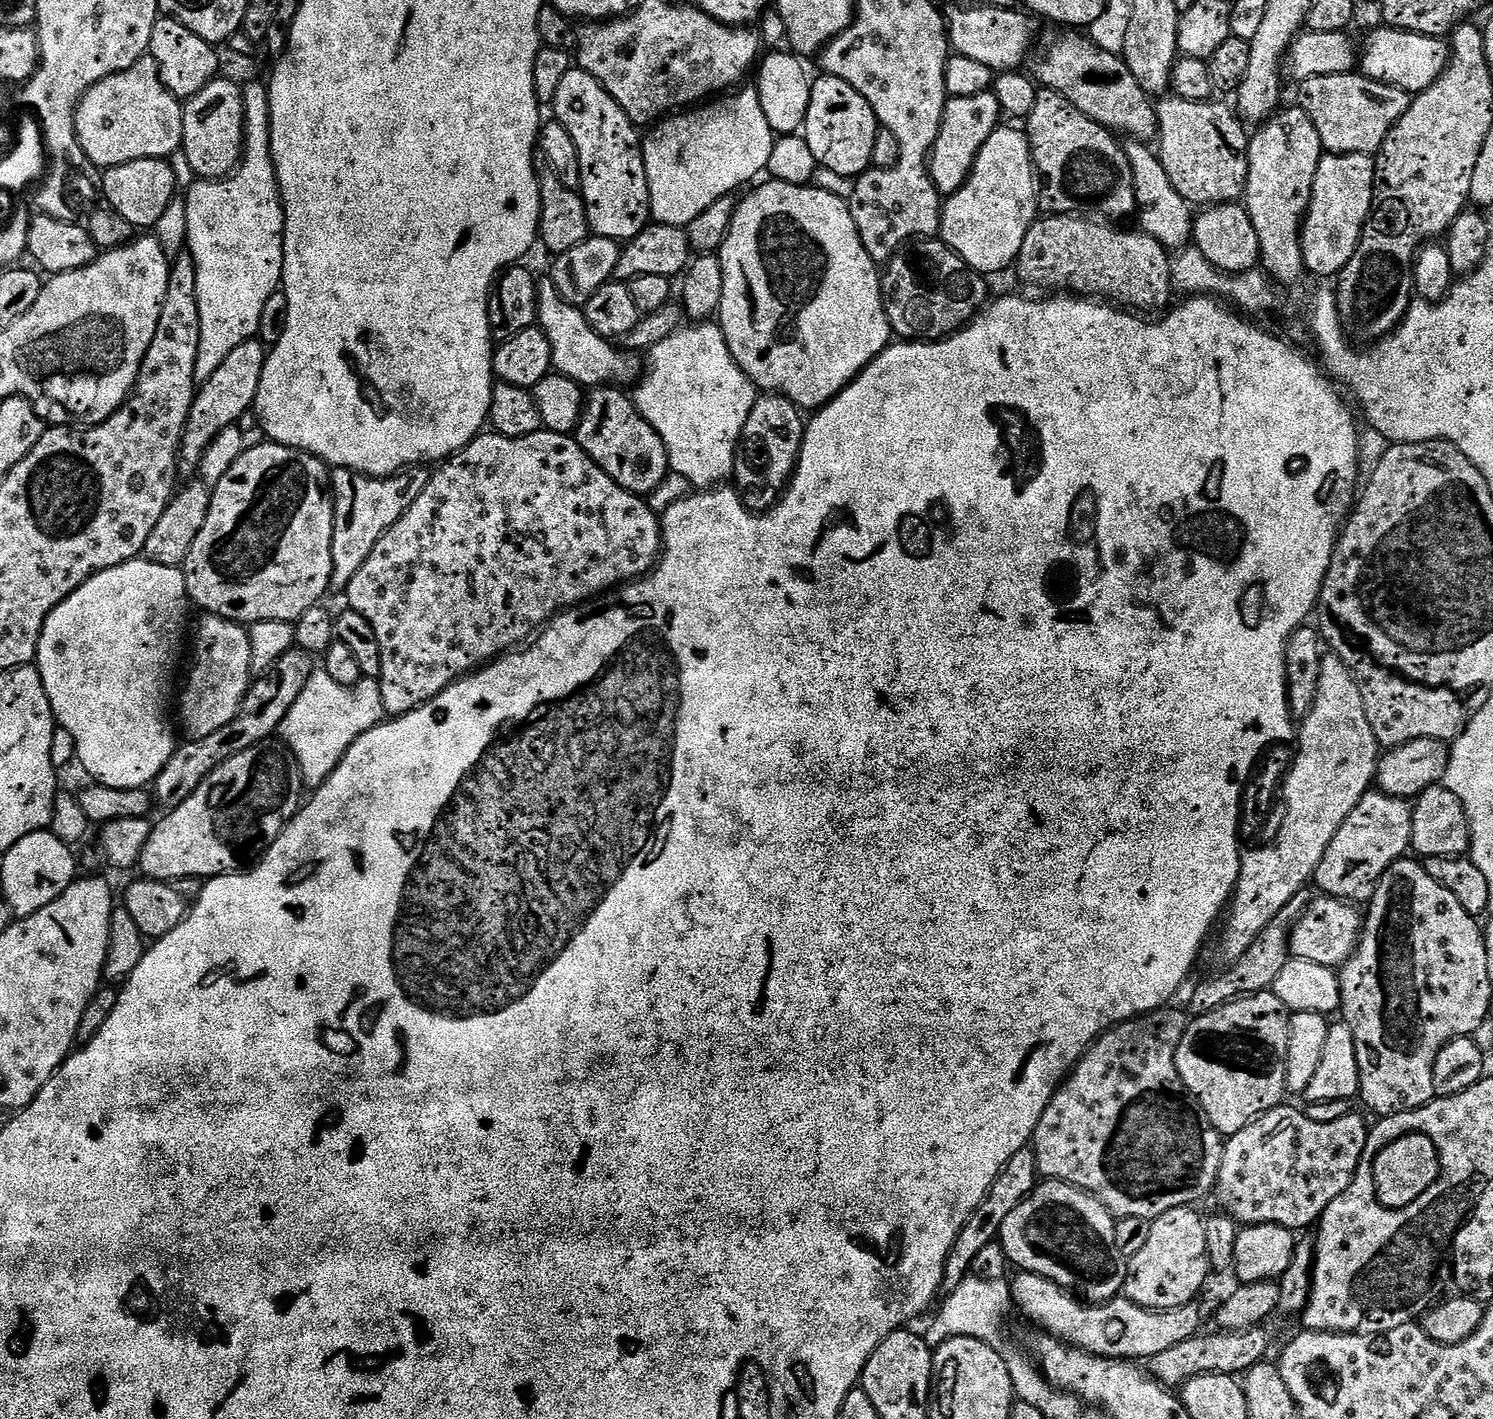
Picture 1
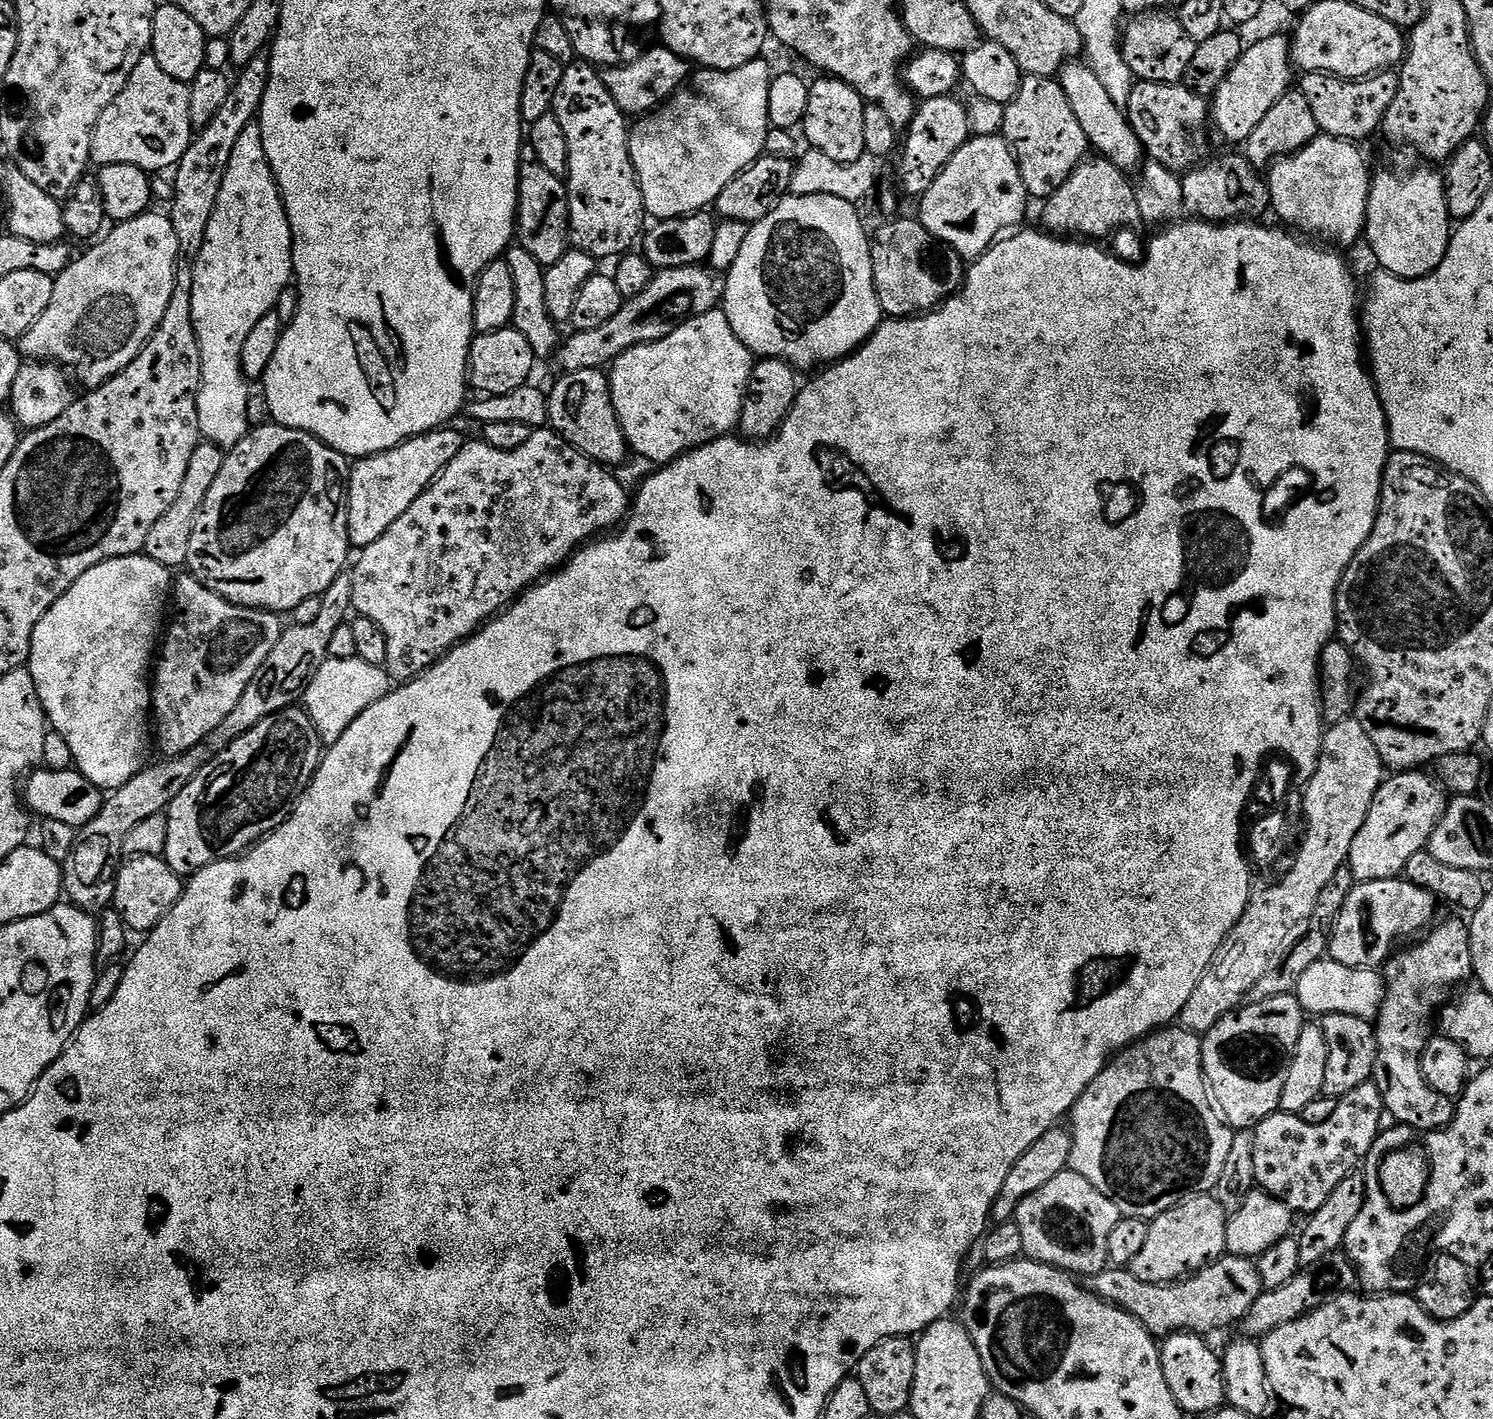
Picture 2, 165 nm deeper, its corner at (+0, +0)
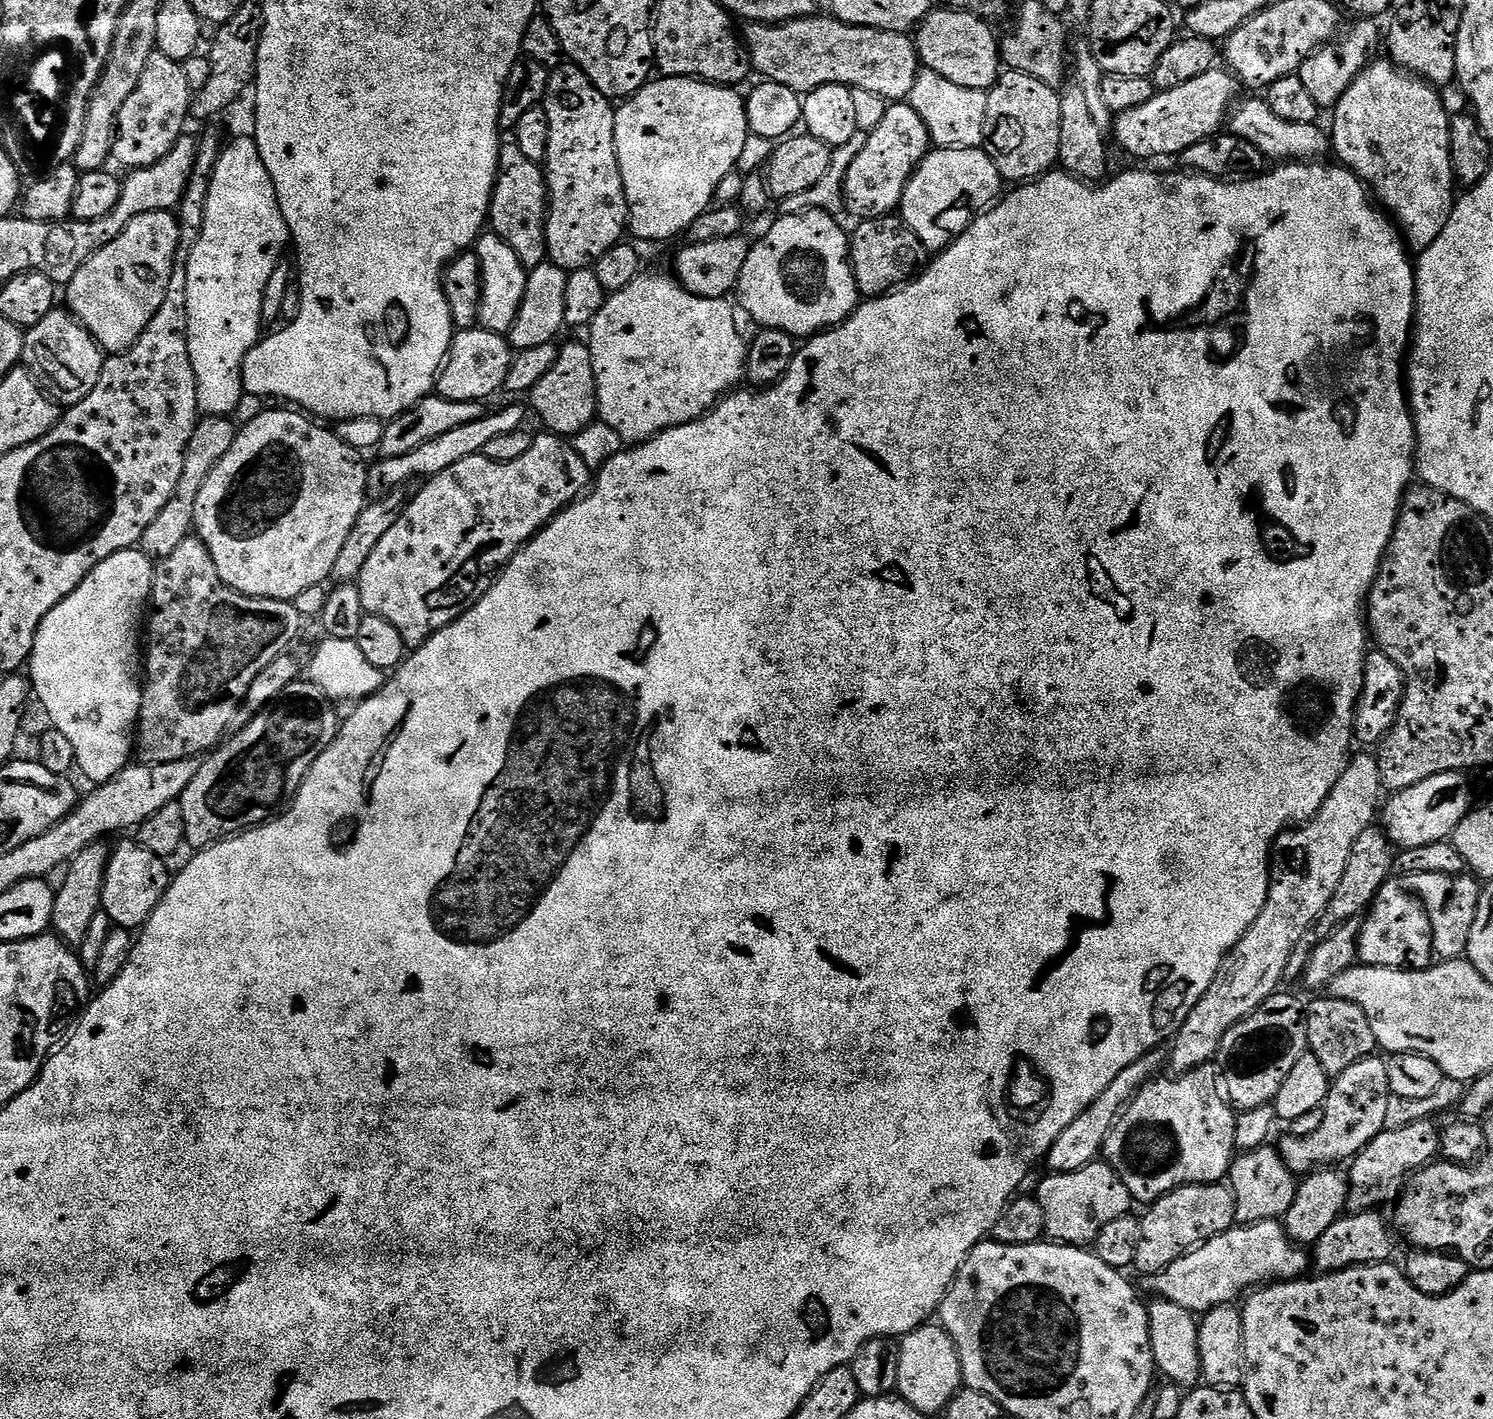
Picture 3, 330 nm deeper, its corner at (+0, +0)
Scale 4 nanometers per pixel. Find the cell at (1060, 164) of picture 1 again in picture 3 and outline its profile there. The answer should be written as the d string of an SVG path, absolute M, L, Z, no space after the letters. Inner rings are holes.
M1008 70L992 85L989 98L991 155L1008 182L1031 182L1057 167L1064 104L1057 89L1025 72ZM1016 180L1016 181L1012 181Z

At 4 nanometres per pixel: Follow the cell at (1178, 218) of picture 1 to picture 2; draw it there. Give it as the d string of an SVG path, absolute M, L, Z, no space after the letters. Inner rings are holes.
M1069 62L1060 69L1058 79L1066 98L1070 98L1070 110L1078 117L1078 123L1086 133L1089 145L1096 148L1101 157L1114 162L1123 172L1132 174L1136 168L1139 169L1145 163L1146 153L1138 134L1130 126L1125 109L1110 98L1106 86L1098 78L1094 69L1089 68L1084 62ZM1080 63L1080 64L1076 64Z

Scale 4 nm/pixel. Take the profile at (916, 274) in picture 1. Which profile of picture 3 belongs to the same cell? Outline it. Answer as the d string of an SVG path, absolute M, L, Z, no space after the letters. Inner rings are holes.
M896 214L860 220L850 236L852 273L861 297L875 298L913 281L930 263L930 250Z

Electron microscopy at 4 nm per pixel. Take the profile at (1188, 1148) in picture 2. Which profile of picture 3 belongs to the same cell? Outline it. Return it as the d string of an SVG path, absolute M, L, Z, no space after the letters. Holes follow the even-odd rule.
M1215 1067L1196 1068L1183 1073L1176 1080L1153 1078L1128 1101L1123 1112L1108 1132L1104 1143L1103 1159L1116 1173L1132 1195L1137 1205L1151 1206L1175 1188L1185 1188L1187 1184L1219 1184L1229 1175L1237 1151L1234 1126L1237 1113L1222 1095Z

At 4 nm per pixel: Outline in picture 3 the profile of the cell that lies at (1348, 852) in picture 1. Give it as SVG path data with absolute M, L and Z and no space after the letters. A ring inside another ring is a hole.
M1464 772L1434 774L1434 778L1418 782L1418 786L1410 786L1401 792L1391 793L1382 808L1382 827L1393 845L1403 850L1448 840L1458 822L1462 822L1462 818L1474 804L1472 788L1468 785L1466 777Z

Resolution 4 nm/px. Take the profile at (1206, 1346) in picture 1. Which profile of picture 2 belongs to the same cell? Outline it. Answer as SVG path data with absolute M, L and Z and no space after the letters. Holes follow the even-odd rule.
M1343 1254L1337 1255L1335 1260L1336 1264L1328 1262L1319 1269L1321 1272L1317 1274L1316 1280L1308 1273L1311 1271L1302 1270L1297 1276L1290 1278L1290 1282L1286 1282L1286 1286L1264 1288L1259 1298L1254 1302L1254 1306L1250 1306L1250 1310L1244 1315L1243 1335L1248 1338L1269 1336L1274 1330L1278 1330L1278 1326L1286 1326L1286 1322L1298 1322L1298 1318L1318 1310L1332 1297L1340 1295L1345 1290L1355 1289L1358 1281L1356 1269L1352 1267L1352 1263Z

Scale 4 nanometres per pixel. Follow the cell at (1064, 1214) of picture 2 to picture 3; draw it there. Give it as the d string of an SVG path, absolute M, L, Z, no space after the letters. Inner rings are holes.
M1093 1162L1082 1170L1054 1172L1045 1177L1034 1196L1040 1201L1049 1241L1073 1246L1091 1245L1106 1222L1114 1222L1114 1218L1122 1218L1133 1211L1132 1195L1106 1162Z

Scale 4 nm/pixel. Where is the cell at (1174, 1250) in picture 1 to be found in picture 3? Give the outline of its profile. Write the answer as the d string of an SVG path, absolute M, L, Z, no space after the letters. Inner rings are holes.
M1224 1182L1187 1184L1185 1188L1175 1188L1152 1203L1145 1212L1148 1213L1139 1217L1138 1250L1134 1265L1135 1271L1140 1271L1144 1276L1153 1276L1237 1223L1236 1199L1232 1196L1231 1187Z

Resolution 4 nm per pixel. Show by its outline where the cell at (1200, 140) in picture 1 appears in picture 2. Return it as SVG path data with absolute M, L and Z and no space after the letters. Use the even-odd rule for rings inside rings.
M1138 82L1130 90L1126 115L1134 134L1142 142L1145 153L1155 163L1173 170L1188 170L1201 163L1204 140L1196 131L1210 120L1210 104L1183 82L1159 84Z

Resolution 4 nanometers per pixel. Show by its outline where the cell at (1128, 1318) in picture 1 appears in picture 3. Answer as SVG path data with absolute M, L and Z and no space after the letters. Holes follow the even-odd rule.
M1263 1220L1227 1228L1160 1272L1144 1276L1143 1291L1153 1292L1153 1297L1169 1300L1193 1314L1207 1314L1216 1307L1235 1305L1245 1294L1261 1286L1299 1280L1307 1268L1310 1268L1309 1253L1295 1240L1289 1240L1283 1223Z

